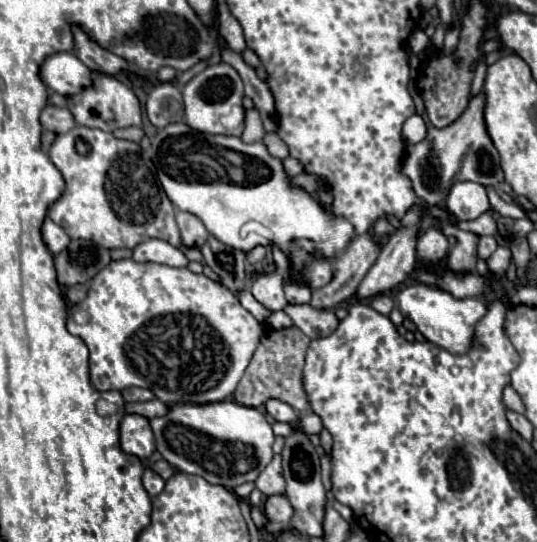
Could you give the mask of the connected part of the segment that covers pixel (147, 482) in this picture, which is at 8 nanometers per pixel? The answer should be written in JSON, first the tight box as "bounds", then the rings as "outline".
{"bounds":[143,469,165,497],"outline":[[[145,469],[145,473],[143,473],[143,485],[145,485],[145,489],[147,489],[147,493],[151,495],[151,497],[155,497],[155,495],[159,495],[161,491],[163,491],[163,485],[165,485],[165,481],[153,471],[153,469]]]}

